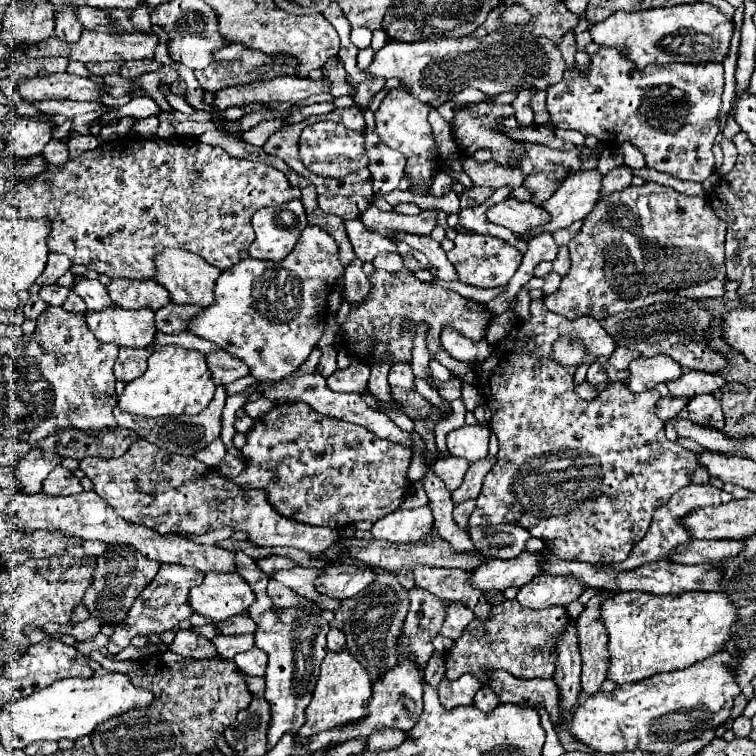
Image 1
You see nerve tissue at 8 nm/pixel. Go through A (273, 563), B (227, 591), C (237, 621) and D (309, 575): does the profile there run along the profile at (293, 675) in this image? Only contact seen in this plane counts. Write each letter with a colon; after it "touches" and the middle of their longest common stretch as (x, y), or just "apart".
A: touches (261, 569)
B: touches (249, 586)
C: touches (254, 623)
D: touches (307, 598)

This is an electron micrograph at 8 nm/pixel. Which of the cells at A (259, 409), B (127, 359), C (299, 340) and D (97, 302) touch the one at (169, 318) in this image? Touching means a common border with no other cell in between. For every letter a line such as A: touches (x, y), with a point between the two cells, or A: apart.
A: apart
B: apart
C: touches (193, 319)
D: apart

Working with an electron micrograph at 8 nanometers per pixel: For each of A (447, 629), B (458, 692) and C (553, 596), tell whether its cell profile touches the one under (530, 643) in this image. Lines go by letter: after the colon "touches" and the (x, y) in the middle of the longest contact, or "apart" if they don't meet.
A: touches (464, 630)
B: touches (465, 674)
C: touches (537, 609)

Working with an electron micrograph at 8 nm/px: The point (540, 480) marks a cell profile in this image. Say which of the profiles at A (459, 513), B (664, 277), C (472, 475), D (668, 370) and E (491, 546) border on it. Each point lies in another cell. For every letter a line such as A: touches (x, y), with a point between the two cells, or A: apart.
A: touches (471, 513)
B: touches (565, 317)
C: touches (484, 477)
D: touches (637, 392)
E: touches (504, 523)

